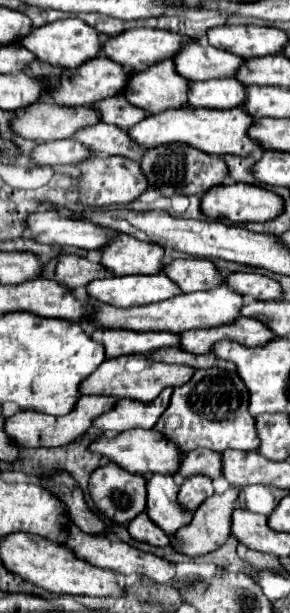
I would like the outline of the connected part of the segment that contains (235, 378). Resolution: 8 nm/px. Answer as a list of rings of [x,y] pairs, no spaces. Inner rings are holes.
[[[220,368],[198,370],[190,382],[174,388],[170,406],[154,428],[176,442],[184,452],[196,448],[210,448],[216,452],[228,448],[256,450],[260,446],[256,440],[256,418],[248,412],[248,388],[244,388],[244,382],[236,372]],[[172,414],[180,418],[180,428],[176,430],[166,428],[166,418]]]

